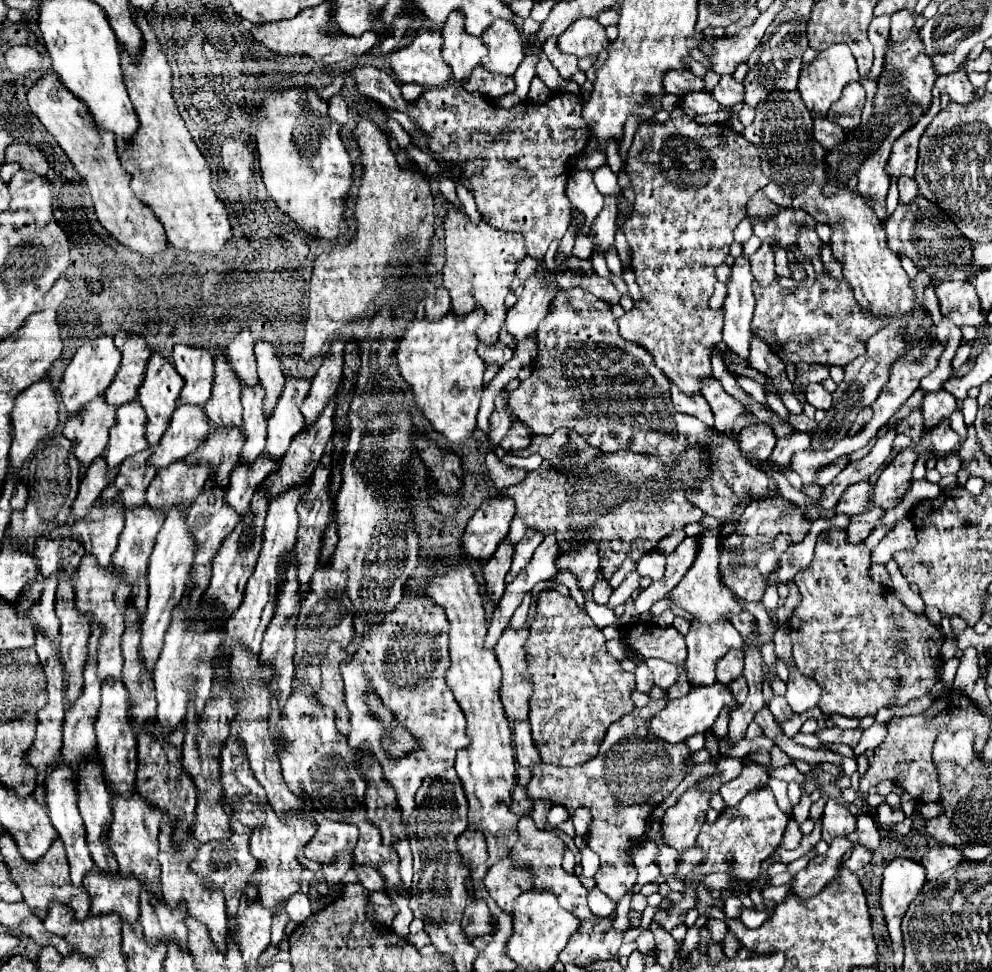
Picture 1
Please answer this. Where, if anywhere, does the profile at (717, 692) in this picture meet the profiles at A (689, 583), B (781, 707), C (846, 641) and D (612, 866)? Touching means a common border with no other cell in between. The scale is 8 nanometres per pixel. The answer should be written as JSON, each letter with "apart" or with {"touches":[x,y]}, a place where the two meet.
{"A":{"touches":[704,685]},"B":"apart","C":"apart","D":{"touches":[663,740]}}

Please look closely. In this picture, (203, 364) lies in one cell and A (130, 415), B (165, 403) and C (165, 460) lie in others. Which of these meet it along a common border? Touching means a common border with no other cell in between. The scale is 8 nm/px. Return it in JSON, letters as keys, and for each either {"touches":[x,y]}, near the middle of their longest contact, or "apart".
{"A":"apart","B":{"touches":[180,378]},"C":{"touches":[190,405]}}

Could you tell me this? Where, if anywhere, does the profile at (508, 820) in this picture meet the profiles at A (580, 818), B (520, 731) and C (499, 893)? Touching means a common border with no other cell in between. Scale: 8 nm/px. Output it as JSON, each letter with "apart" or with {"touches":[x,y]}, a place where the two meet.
{"A":"apart","B":{"touches":[513,746]},"C":{"touches":[498,861]}}

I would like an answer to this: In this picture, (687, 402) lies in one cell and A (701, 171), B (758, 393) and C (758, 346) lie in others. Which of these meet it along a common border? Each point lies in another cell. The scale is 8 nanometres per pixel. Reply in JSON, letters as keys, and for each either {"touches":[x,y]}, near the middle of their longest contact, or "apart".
{"A":{"touches":[683,392]},"B":"apart","C":"apart"}

